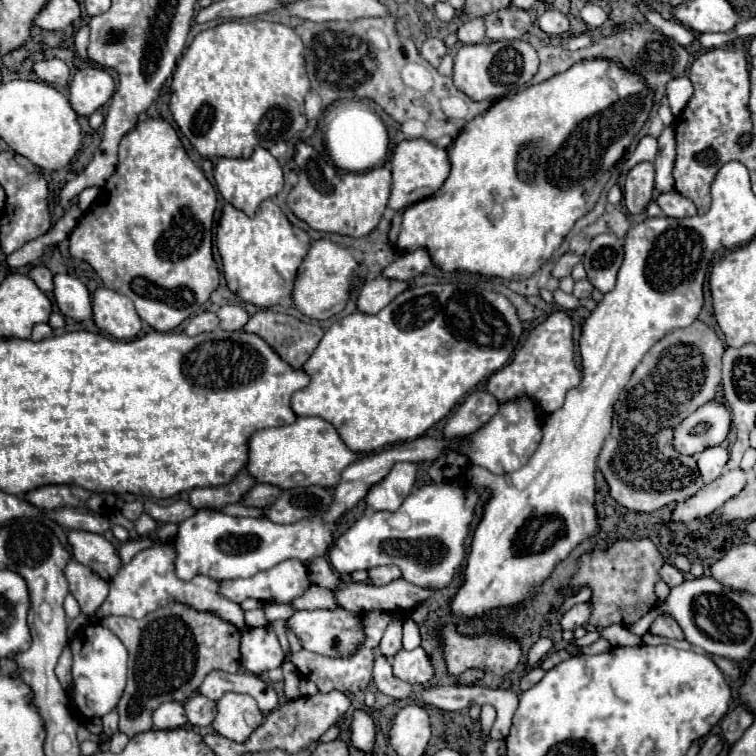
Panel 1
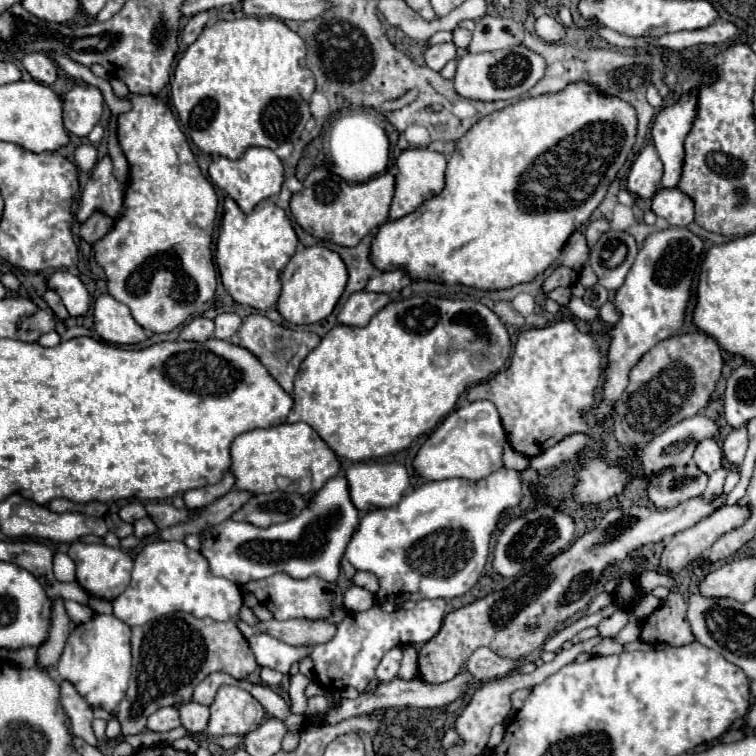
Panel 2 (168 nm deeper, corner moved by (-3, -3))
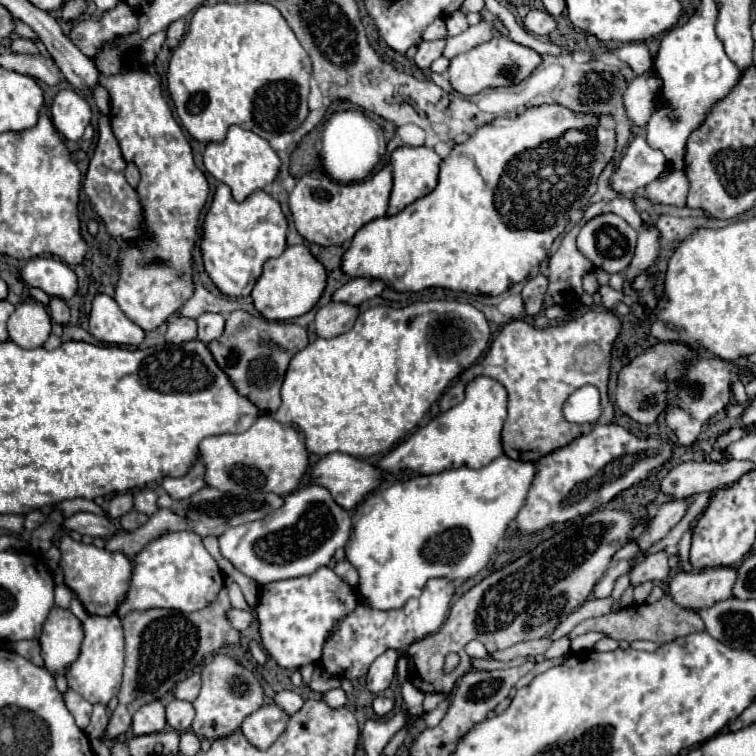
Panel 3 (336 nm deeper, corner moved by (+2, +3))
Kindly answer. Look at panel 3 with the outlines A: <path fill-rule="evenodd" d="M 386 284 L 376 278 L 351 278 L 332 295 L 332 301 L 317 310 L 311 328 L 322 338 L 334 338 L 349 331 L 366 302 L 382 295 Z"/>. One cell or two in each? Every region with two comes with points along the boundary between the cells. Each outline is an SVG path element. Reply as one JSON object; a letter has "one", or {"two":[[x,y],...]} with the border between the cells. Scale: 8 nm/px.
{"A":{"two":[[332,301],[345,301],[362,306]]}}

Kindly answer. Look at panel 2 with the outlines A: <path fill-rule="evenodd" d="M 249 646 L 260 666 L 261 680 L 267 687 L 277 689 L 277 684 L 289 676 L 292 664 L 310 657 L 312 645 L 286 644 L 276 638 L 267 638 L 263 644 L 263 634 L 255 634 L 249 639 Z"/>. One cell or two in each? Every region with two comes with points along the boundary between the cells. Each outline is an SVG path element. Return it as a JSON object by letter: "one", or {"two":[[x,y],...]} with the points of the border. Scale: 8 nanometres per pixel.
{"A":{"two":[[261,667],[270,667],[286,676]]}}

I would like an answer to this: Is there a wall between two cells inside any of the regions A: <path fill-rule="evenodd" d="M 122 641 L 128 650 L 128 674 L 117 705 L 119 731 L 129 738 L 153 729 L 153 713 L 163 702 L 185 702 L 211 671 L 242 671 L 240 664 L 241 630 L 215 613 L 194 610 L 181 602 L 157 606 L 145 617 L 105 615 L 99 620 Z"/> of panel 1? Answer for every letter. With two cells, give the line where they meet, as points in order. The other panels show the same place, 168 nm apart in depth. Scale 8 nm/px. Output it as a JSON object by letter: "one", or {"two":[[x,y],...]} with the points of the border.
{"A":"one"}

